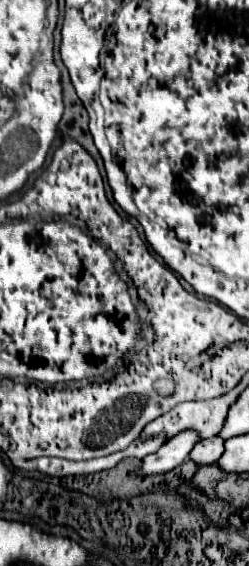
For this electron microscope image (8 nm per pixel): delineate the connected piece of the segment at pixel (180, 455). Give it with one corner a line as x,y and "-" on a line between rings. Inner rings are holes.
195,430
179,432
179,436
173,436
171,440
167,440
167,444
163,444
155,454
149,454
143,458
141,472
143,474
159,474
159,472
169,472
169,470
181,466
189,458
191,448
199,440
201,438

